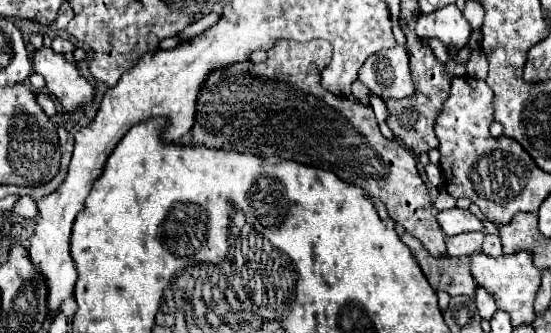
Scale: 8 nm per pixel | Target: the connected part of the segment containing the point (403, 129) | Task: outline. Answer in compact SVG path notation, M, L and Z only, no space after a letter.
M403 26L405 34L407 34L407 52L411 58L411 74L413 74L413 82L415 82L415 96L405 98L405 100L387 100L387 108L389 108L389 116L387 116L387 124L393 130L393 134L415 154L425 154L431 148L437 148L437 136L433 132L437 114L441 112L441 106L445 102L445 98L449 96L449 86L451 86L451 78L445 72L445 66L433 56L431 48L425 46L423 42L417 40L413 28Z

